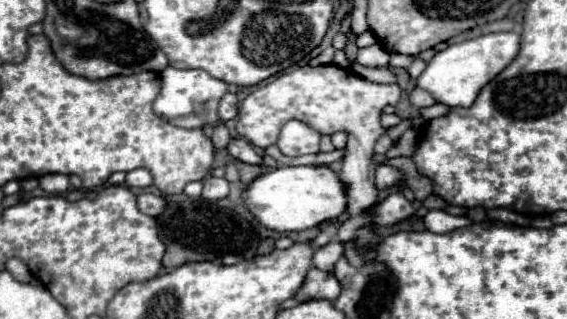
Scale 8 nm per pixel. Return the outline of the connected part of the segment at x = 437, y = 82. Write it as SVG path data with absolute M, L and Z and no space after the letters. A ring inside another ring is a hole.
M496 32L496 34L484 34L460 44L452 44L442 52L436 52L436 56L428 62L426 70L416 78L416 84L420 88L426 88L436 102L446 106L464 106L468 108L474 104L478 92L494 78L514 56L520 48L520 34L518 32Z

